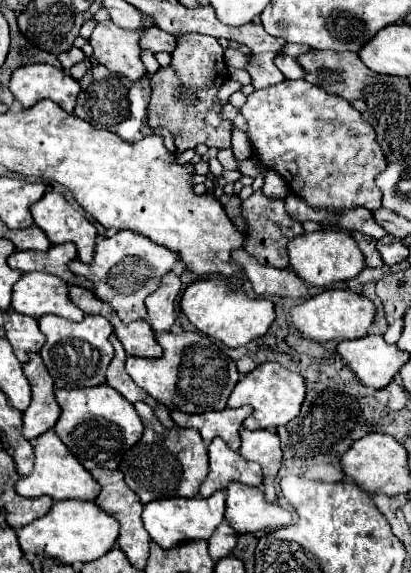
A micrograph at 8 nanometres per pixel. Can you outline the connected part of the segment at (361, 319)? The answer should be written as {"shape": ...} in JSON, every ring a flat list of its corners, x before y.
{"shape":[[329,289,323,291,315,297,309,297,307,301,303,301,301,305,297,305,291,311,293,317,293,327,303,333,305,337,313,339,313,341,343,341,343,339,359,339,365,337,373,319,377,315,377,309,373,305,373,301,369,301,367,297,353,293,349,289]]}

